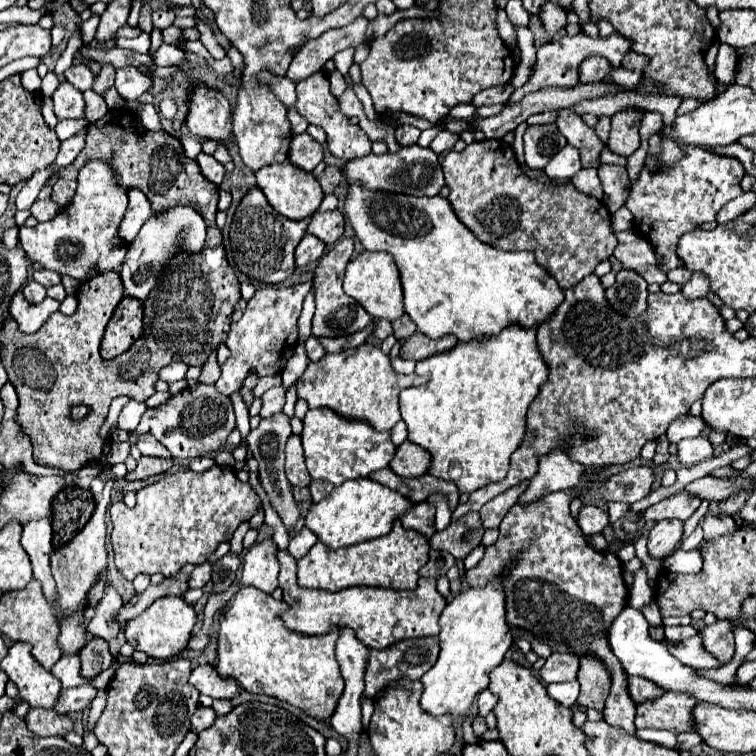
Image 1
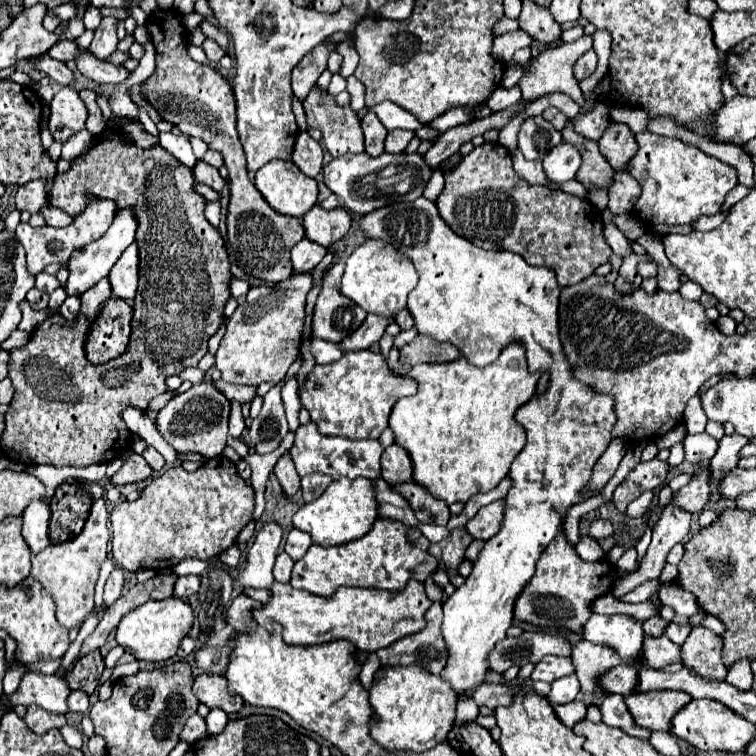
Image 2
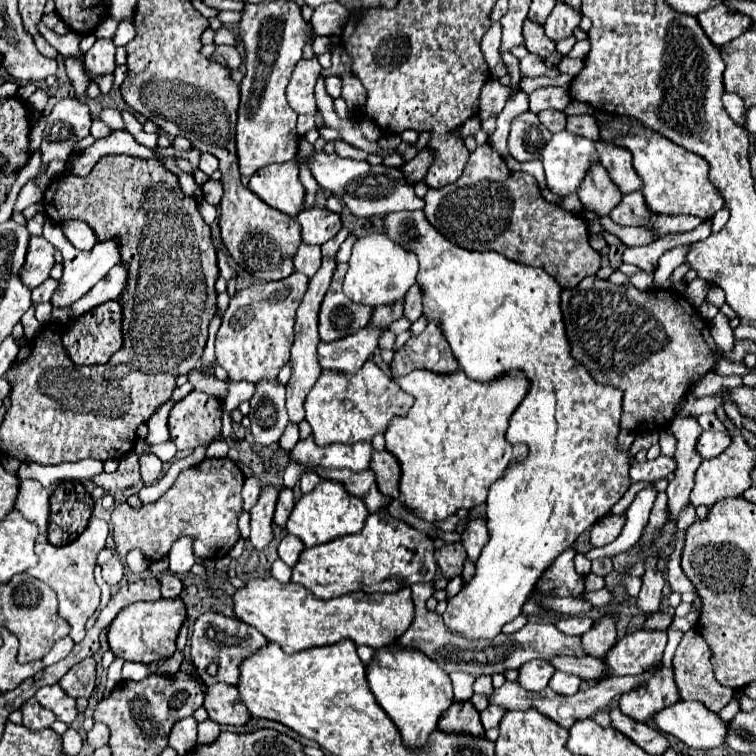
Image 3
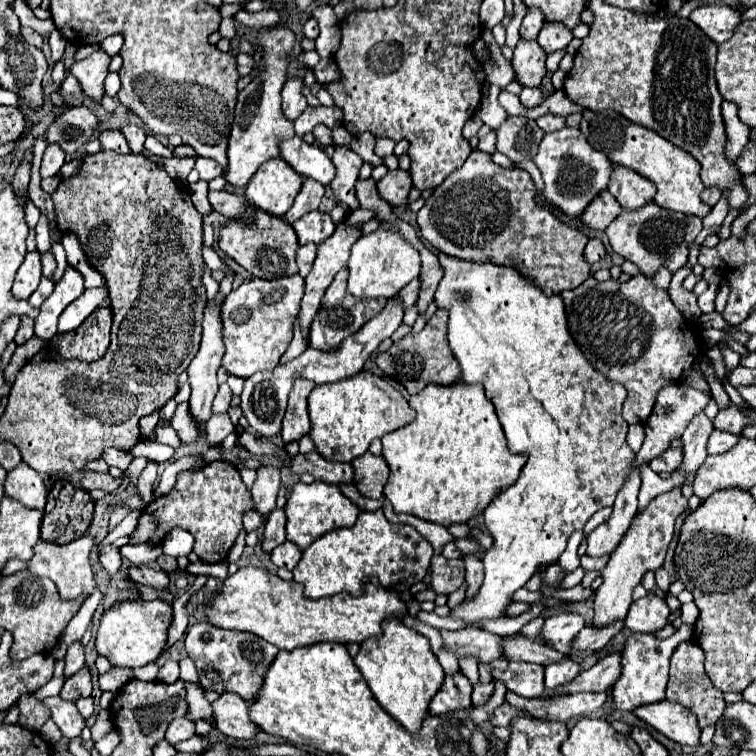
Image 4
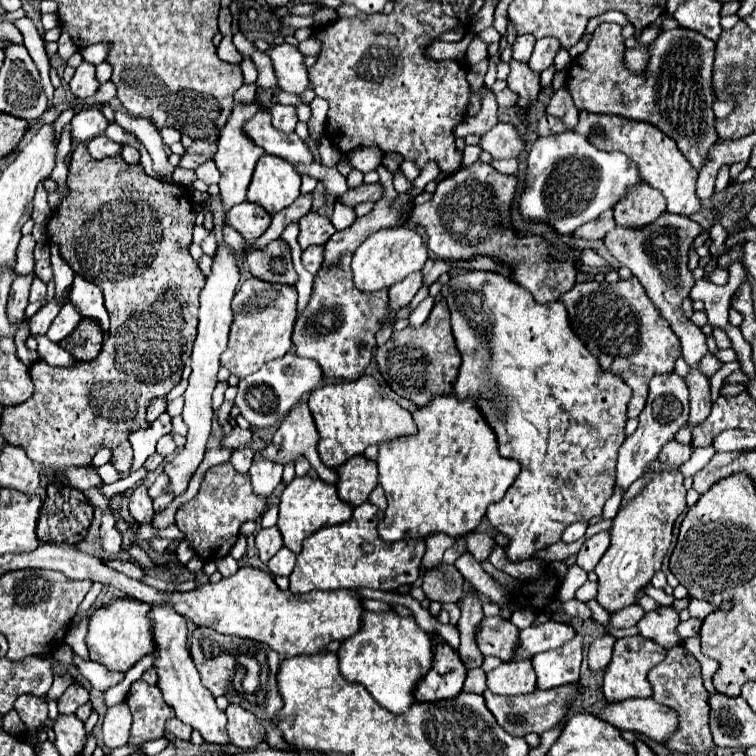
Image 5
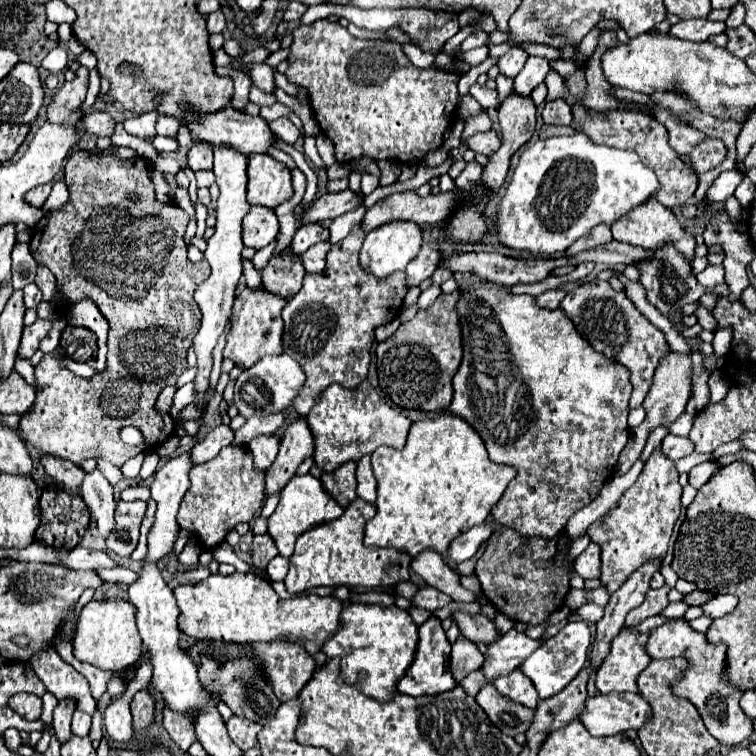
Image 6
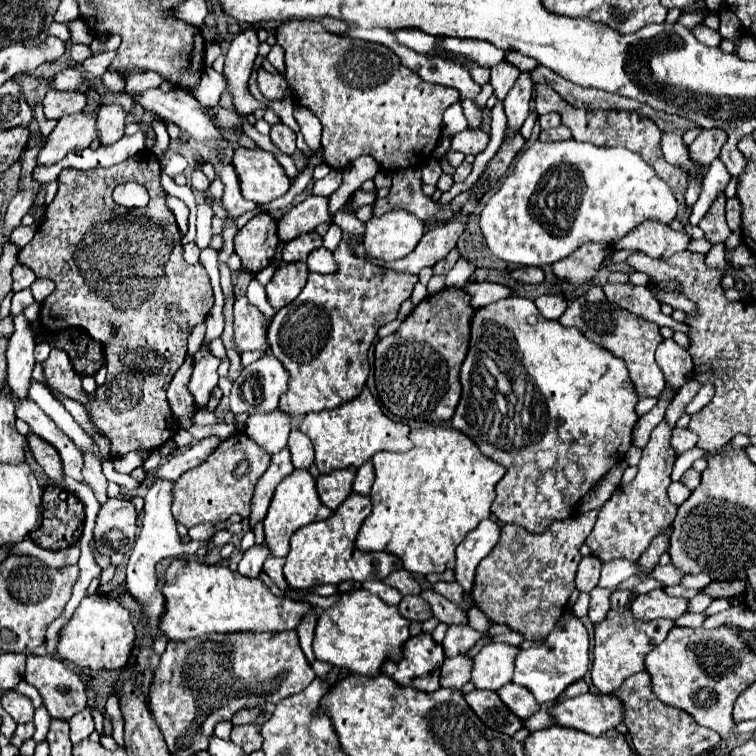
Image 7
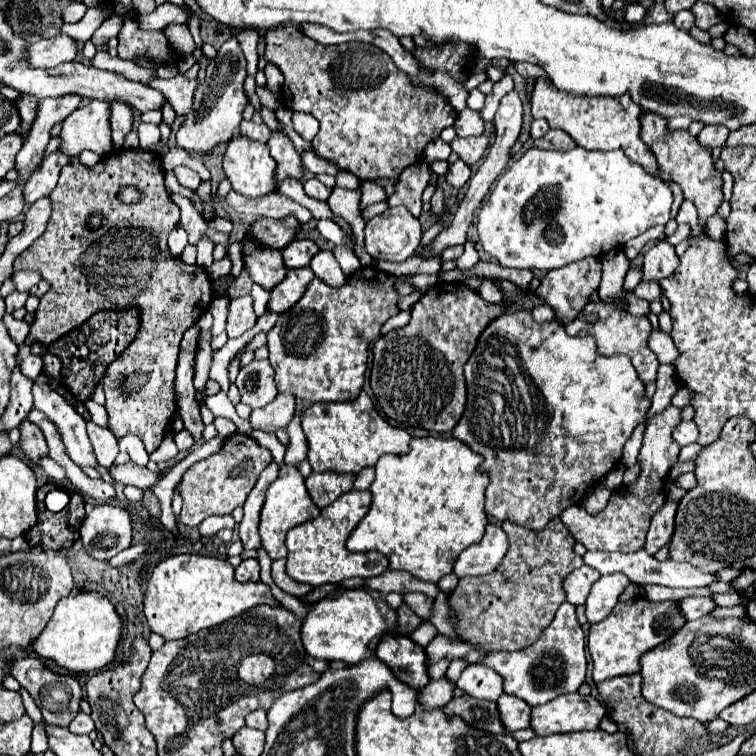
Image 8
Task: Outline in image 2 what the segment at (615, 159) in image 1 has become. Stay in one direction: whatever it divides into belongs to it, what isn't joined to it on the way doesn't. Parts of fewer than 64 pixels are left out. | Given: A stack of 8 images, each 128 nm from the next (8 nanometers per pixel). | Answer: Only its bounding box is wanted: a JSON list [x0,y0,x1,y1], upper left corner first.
[626,132,738,228]

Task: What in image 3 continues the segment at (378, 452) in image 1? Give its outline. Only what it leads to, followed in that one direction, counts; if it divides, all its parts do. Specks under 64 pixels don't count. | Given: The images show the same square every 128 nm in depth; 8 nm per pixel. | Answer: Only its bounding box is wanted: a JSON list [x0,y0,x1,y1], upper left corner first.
[284,434,374,488]

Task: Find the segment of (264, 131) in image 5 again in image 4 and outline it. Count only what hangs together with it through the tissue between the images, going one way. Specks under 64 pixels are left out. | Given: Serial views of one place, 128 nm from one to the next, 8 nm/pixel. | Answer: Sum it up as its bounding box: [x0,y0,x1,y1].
[280,136,336,186]

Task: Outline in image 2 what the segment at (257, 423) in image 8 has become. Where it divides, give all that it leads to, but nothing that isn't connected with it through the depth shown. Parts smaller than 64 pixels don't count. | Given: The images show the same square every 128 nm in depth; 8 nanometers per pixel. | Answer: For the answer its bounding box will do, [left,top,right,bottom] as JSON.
[236,522,282,588]

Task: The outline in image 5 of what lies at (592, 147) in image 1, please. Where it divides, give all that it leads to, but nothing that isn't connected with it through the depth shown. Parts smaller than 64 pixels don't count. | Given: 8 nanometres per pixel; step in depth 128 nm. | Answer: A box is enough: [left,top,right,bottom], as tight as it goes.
[574,208,616,240]

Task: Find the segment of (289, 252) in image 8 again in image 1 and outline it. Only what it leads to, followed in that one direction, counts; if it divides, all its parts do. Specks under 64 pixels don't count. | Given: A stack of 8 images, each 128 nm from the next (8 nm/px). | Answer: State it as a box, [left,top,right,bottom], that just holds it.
[308,210,344,246]

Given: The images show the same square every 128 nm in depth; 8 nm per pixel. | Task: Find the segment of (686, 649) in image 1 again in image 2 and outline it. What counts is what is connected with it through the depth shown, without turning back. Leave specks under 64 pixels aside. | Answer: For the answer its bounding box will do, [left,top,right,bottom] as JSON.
[644,636,682,668]

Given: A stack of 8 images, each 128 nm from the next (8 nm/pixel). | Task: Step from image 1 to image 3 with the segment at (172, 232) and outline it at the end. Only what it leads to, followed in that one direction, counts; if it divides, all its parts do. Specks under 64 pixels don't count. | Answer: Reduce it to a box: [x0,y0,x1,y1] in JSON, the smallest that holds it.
[52,262,128,322]

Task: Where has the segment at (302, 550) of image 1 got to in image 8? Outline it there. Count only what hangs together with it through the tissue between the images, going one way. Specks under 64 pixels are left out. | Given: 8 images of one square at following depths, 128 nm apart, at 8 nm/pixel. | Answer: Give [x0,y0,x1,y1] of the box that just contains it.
[272,560,312,598]

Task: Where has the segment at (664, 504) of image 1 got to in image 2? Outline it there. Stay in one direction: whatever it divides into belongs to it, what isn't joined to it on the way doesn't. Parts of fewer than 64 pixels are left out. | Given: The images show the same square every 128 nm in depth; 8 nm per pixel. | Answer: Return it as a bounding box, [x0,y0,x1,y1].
[670,468,710,514]

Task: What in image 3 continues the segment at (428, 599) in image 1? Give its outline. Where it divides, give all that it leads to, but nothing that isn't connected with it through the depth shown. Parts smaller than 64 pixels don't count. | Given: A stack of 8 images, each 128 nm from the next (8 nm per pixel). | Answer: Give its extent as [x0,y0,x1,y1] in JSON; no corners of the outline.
[234,578,414,654]

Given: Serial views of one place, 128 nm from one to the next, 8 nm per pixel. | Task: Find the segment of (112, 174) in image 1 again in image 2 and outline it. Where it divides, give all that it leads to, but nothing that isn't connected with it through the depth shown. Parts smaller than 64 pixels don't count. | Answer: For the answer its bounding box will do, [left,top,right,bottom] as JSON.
[16,196,118,274]

